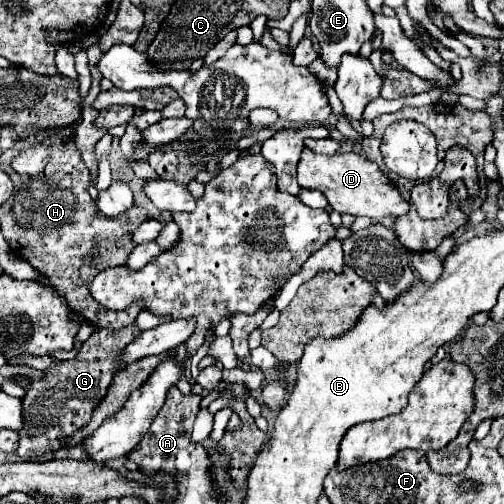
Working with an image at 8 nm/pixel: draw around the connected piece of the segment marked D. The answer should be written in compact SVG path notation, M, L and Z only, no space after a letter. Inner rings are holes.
M305 148L299 160L297 178L299 186L323 192L333 210L351 216L367 216L371 218L373 224L389 218L399 218L409 210L409 202L403 200L393 180L389 180L375 162L359 154L325 156L325 154L313 154L309 148Z

